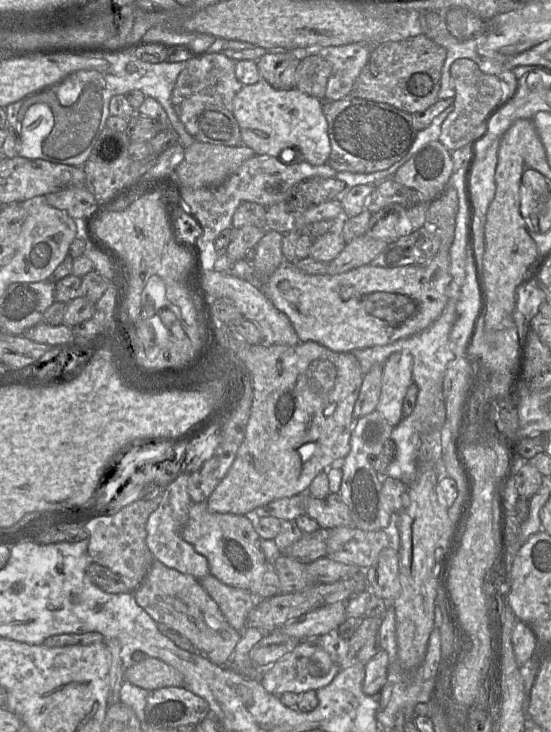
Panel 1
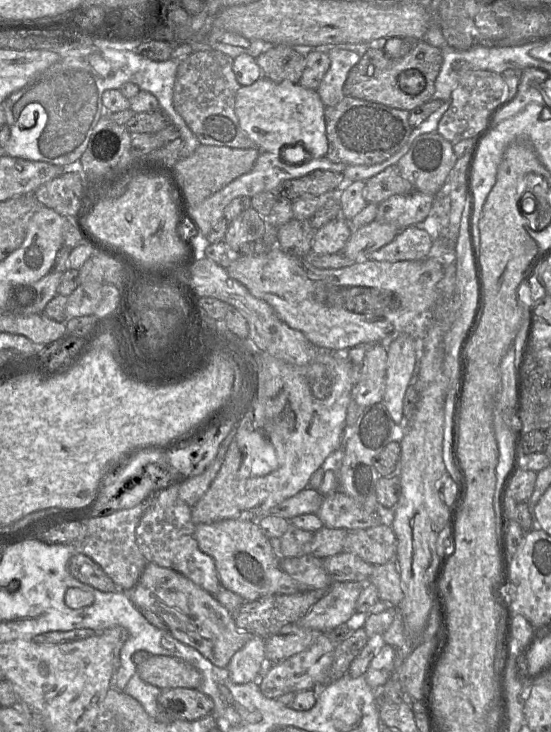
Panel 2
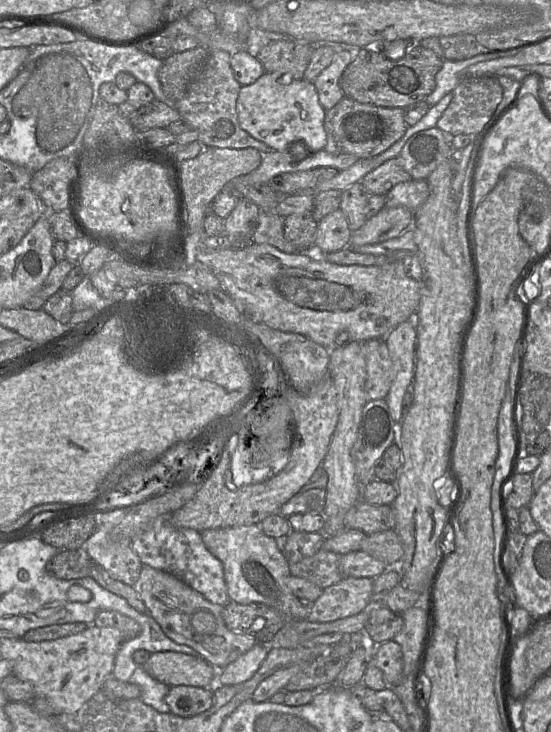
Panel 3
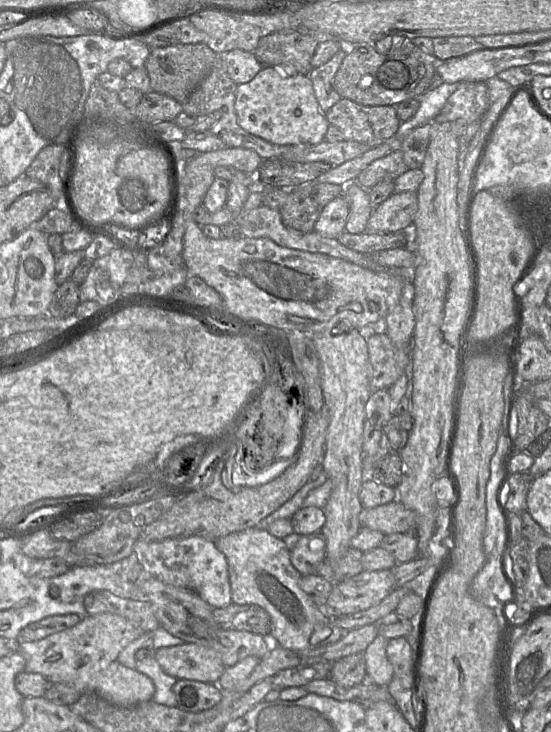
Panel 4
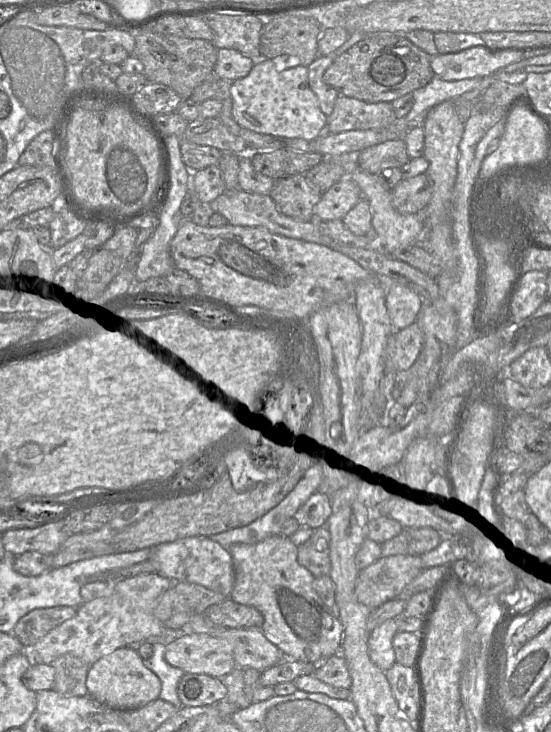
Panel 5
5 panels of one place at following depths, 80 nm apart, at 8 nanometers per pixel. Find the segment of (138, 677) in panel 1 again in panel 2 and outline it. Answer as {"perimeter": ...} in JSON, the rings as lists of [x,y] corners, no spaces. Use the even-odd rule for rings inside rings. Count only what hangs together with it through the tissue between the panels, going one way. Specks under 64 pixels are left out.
{"perimeter":[[[151,655],[137,665],[136,673],[146,683],[162,689],[193,688],[202,683],[201,673],[181,659],[165,655]]]}

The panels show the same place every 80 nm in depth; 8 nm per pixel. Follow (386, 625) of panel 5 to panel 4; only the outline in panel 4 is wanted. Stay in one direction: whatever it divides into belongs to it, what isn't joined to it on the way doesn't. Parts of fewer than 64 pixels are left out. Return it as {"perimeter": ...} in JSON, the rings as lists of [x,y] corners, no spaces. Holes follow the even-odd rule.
{"perimeter":[[[378,634],[363,652],[367,680],[381,687],[387,687],[394,676],[393,667],[386,654],[388,641]]]}

